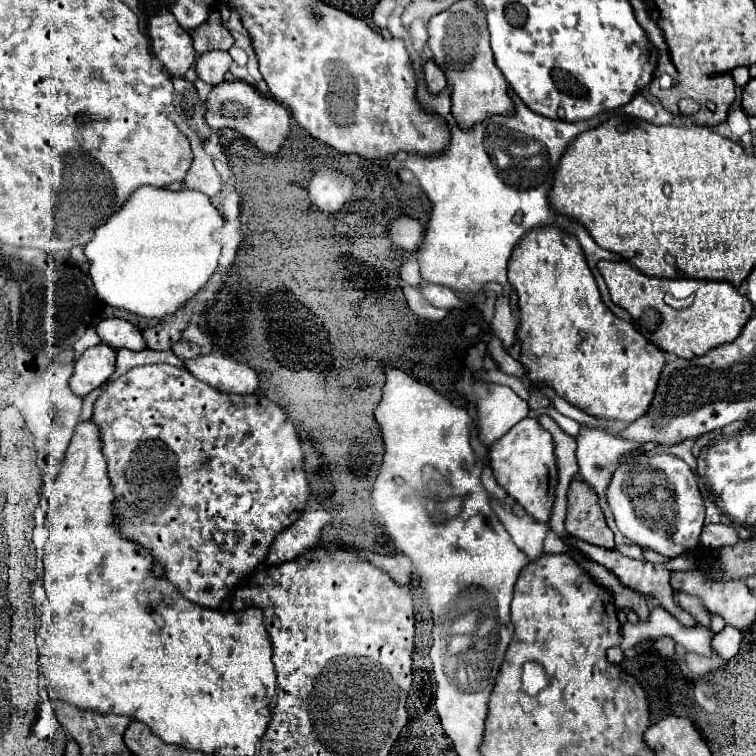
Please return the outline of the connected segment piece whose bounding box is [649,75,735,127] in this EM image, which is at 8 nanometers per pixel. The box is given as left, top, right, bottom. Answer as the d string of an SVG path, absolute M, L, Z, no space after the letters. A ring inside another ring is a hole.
M713 75L705 81L681 81L671 89L661 89L659 79L655 77L649 85L649 91L661 101L661 105L679 115L679 99L689 97L701 103L701 109L695 113L695 123L715 127L727 119L729 107L735 101L735 83L731 75Z

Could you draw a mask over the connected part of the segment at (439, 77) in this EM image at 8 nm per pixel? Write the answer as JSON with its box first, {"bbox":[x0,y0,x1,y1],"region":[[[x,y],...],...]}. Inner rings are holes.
{"bbox":[425,59,447,93],"region":[[[429,59],[425,63],[425,81],[427,81],[431,93],[439,93],[439,91],[443,91],[447,87],[445,75],[443,75],[443,71],[437,67],[437,63],[433,59]]]}

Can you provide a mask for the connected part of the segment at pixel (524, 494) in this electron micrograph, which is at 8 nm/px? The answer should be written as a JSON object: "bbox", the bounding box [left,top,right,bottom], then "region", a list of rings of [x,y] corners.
{"bbox":[487,417,557,523],"region":[[[525,417],[521,423],[517,423],[517,427],[513,427],[513,431],[497,439],[493,447],[487,447],[487,451],[493,477],[507,491],[507,495],[511,495],[537,523],[549,523],[557,487],[557,465],[553,453],[553,439],[539,425],[539,421],[533,417]]]}

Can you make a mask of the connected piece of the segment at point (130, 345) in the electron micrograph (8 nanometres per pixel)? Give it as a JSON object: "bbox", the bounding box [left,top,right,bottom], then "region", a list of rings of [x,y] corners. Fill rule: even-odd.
{"bbox":[97,317,147,351],"region":[[[117,317],[103,319],[97,325],[97,335],[101,337],[103,343],[107,343],[113,349],[125,347],[131,351],[143,351],[147,347],[141,331],[133,323],[125,319],[117,319]]]}

